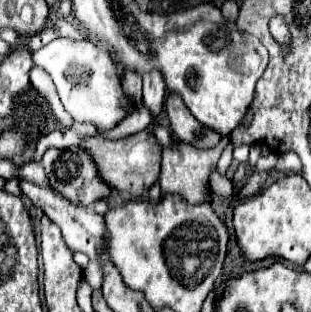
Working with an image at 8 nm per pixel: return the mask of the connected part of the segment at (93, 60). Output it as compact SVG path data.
M56 38L32 52L32 60L52 76L64 108L76 122L94 122L98 130L108 130L132 112L132 102L122 92L116 64L104 44L96 44L90 38Z

